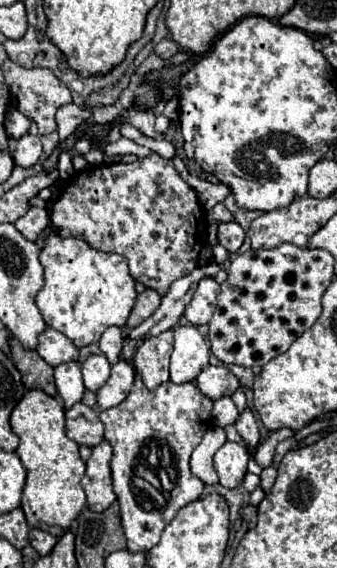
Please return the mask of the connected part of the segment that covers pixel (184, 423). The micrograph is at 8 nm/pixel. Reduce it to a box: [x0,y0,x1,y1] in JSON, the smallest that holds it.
[100,375,214,551]

